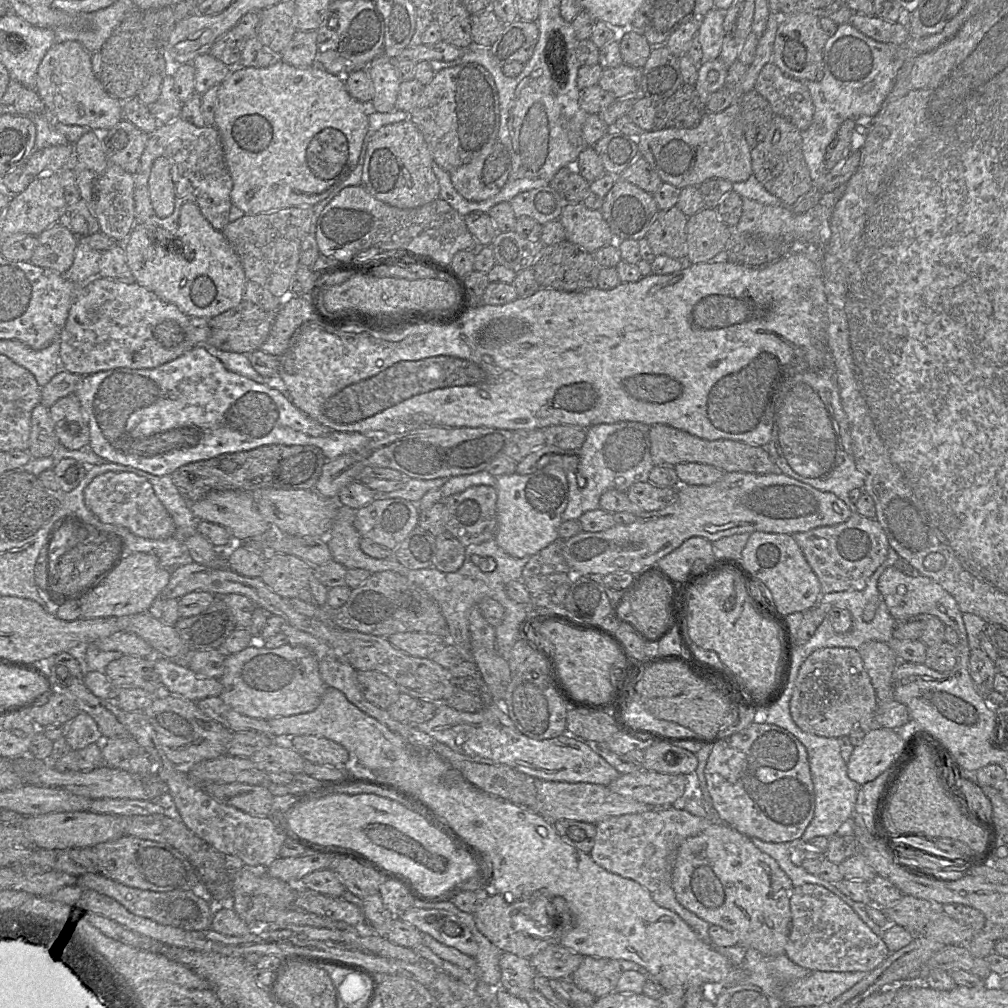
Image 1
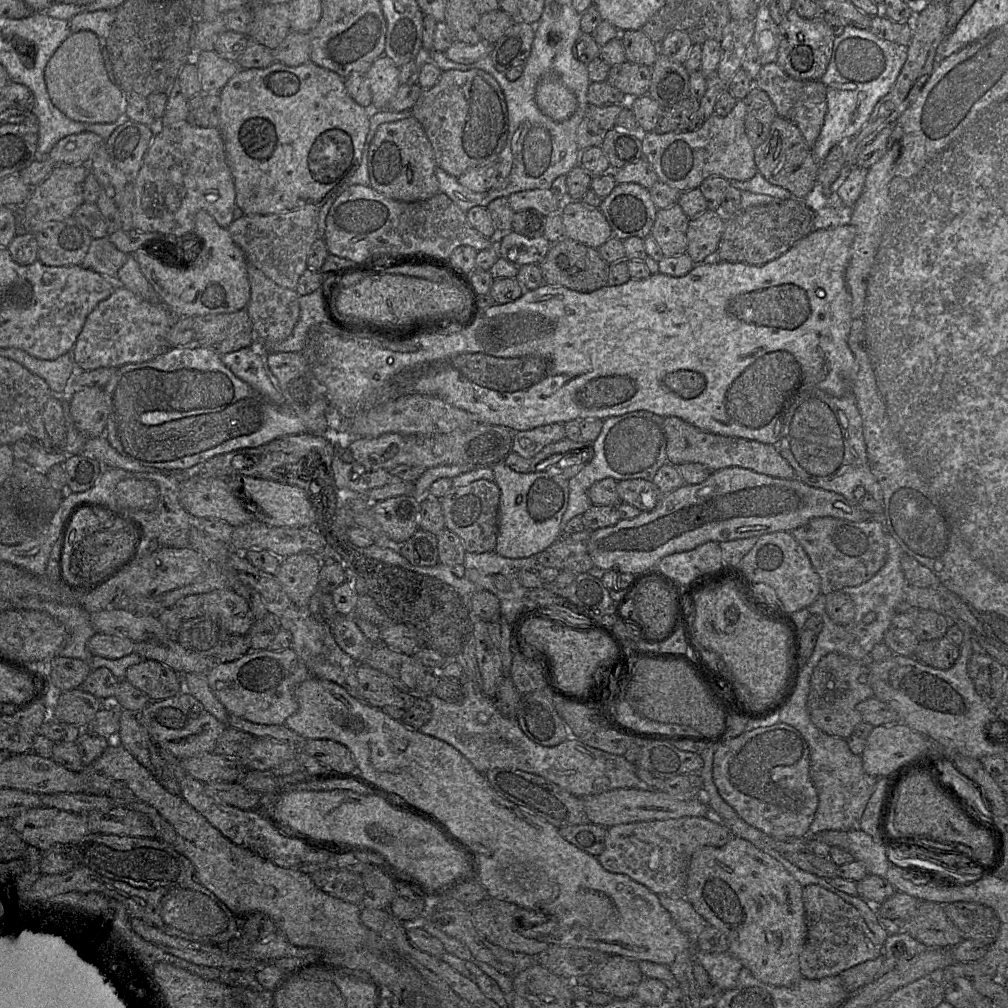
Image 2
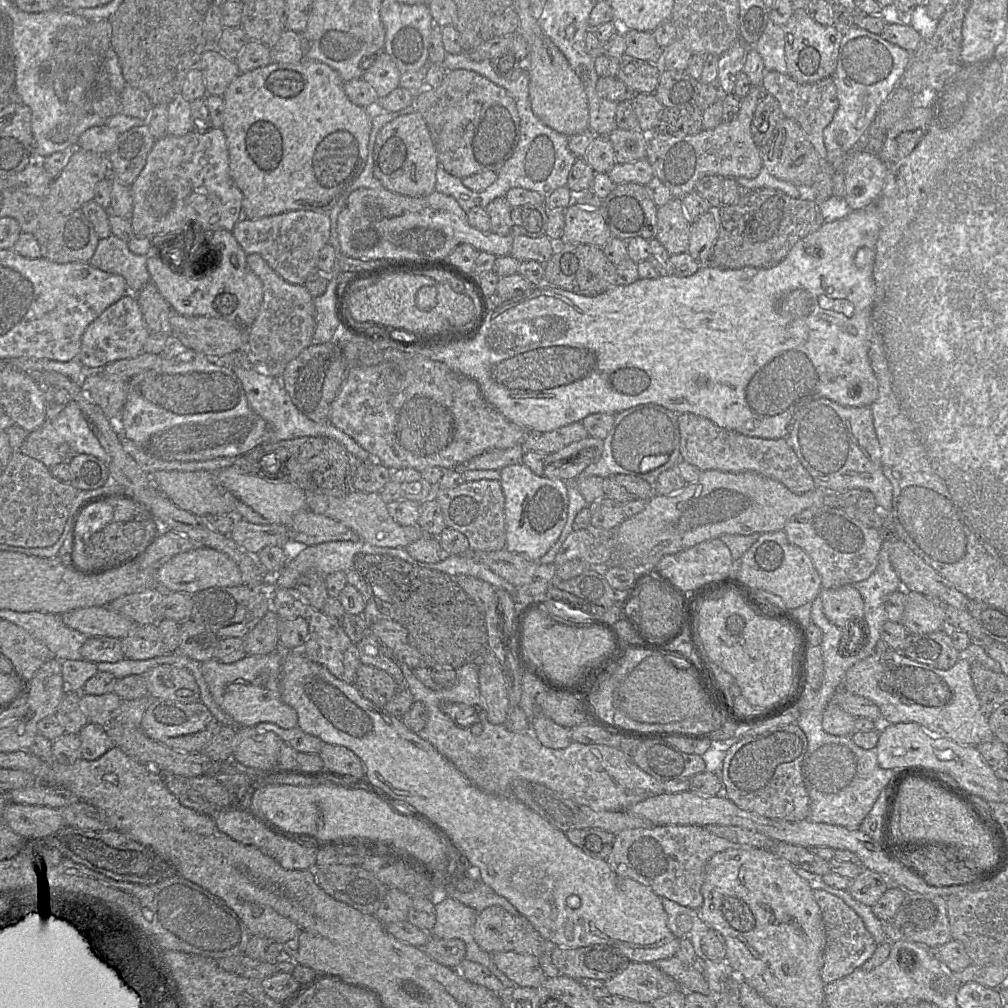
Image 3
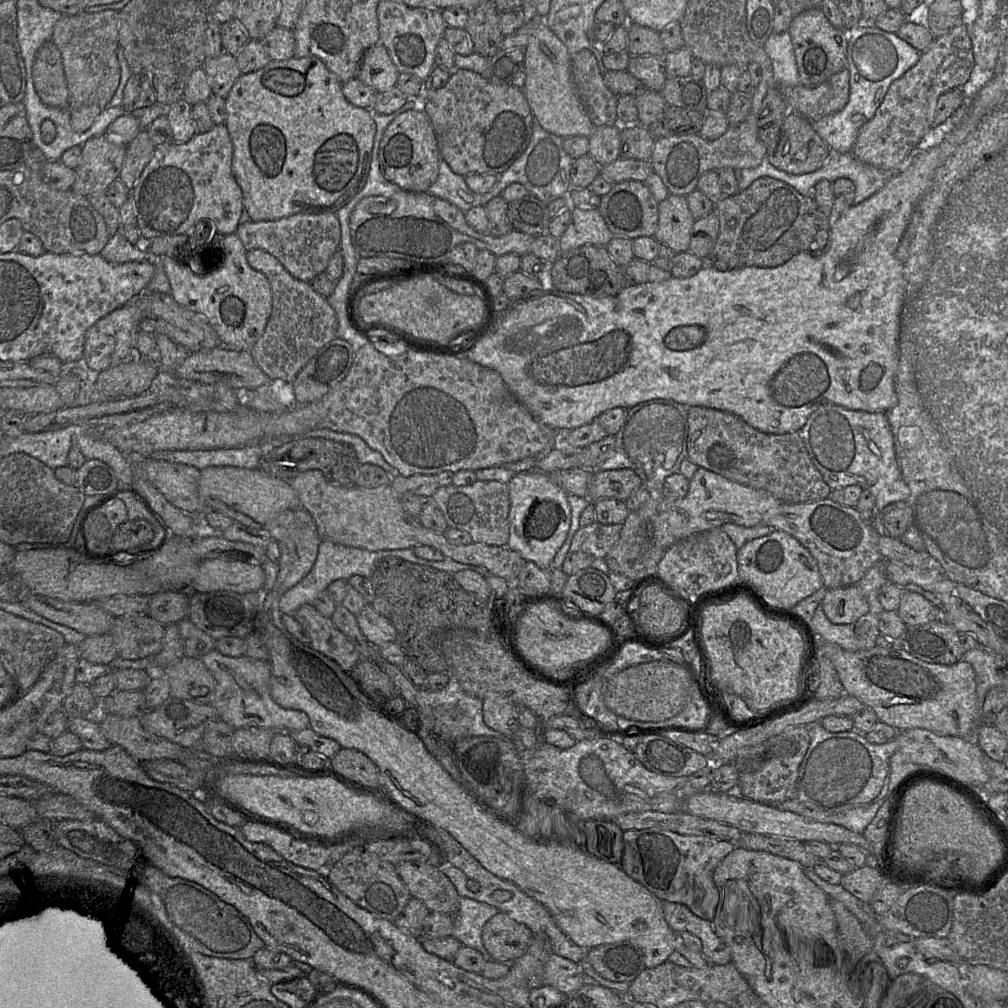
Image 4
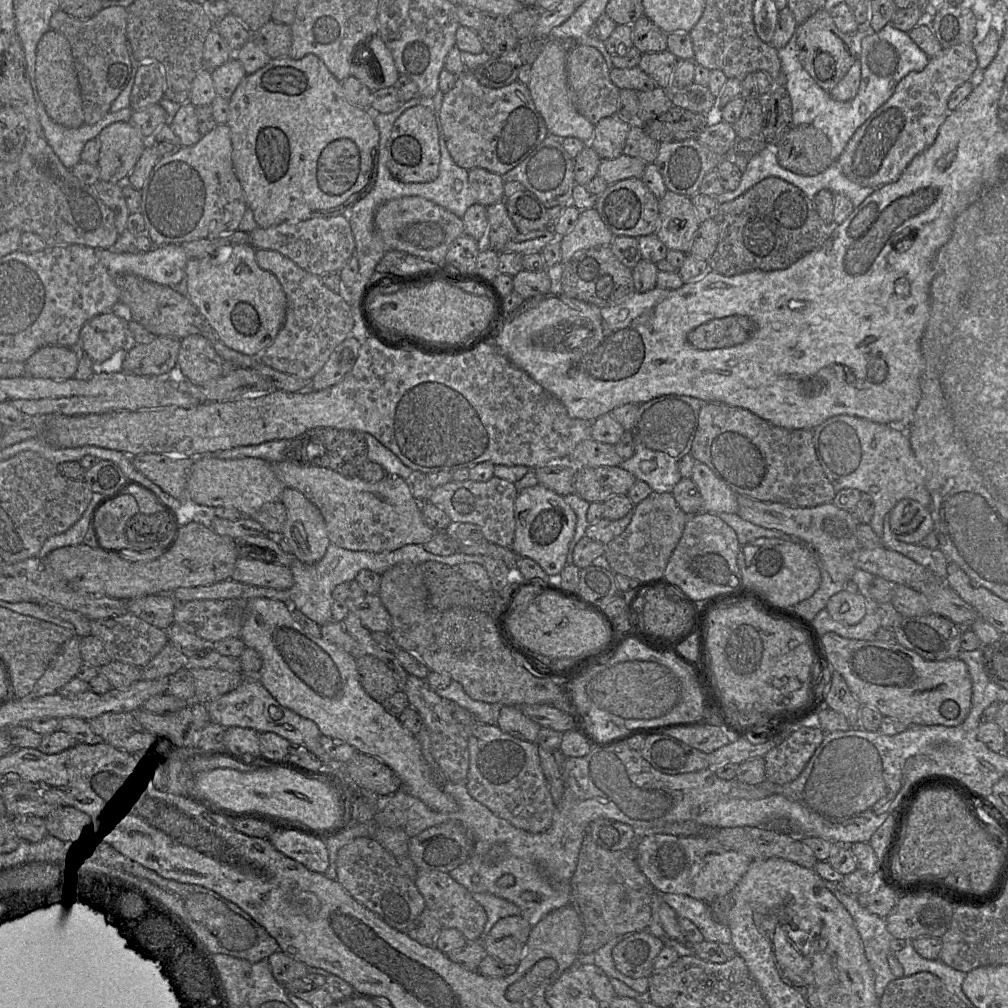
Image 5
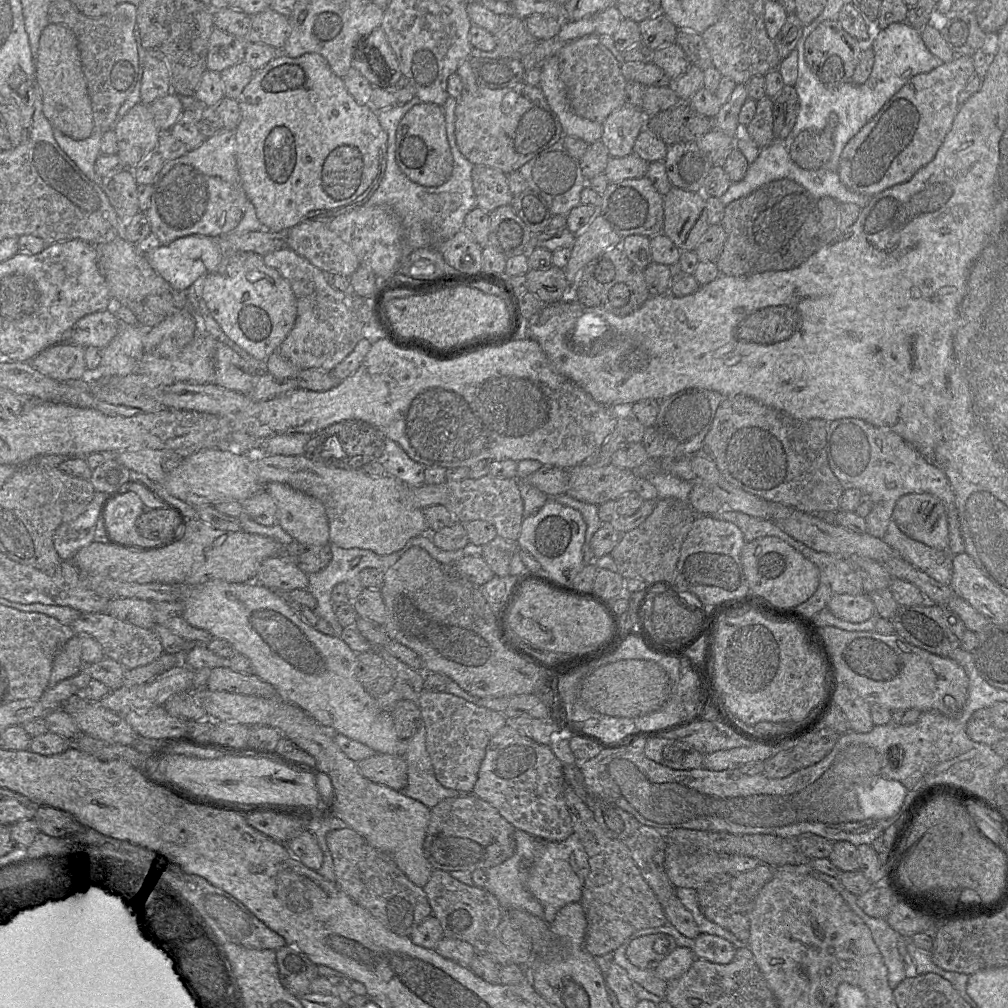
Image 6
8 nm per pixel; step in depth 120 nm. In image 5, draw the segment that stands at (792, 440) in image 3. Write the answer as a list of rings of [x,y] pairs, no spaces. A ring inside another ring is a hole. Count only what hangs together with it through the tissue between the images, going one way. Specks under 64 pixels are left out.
[[[841,414],[826,419],[812,431],[817,458],[835,491],[853,488],[872,497],[874,514],[869,524],[880,539],[884,516],[901,499],[913,499],[929,507],[930,494],[925,487],[924,472],[911,448],[906,429]]]

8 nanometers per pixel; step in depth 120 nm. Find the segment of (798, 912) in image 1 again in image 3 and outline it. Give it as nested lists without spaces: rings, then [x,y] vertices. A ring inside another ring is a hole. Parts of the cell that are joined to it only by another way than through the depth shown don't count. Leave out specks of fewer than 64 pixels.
[[[820,889],[814,890],[814,897],[820,907],[826,932],[821,978],[829,984],[860,968],[874,954],[877,944],[862,919],[842,899]]]

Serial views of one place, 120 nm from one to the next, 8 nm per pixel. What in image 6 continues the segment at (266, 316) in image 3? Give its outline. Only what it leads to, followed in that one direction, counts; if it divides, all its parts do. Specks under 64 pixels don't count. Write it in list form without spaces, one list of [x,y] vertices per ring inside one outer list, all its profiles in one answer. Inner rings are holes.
[[[284,247],[265,254],[263,261],[288,281],[297,301],[295,324],[278,351],[298,369],[332,370],[364,336],[371,343],[381,338],[373,327],[364,325],[355,315],[348,304],[347,294],[330,286],[324,271],[312,265],[306,258]]]

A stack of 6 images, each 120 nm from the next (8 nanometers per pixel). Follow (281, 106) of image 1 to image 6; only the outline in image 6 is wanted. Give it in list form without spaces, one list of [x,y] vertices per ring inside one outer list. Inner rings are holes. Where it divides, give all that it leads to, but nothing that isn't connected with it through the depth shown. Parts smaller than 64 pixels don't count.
[[[279,53],[264,67],[254,71],[250,82],[238,99],[241,118],[233,131],[237,167],[243,189],[250,203],[255,207],[256,215],[265,230],[287,232],[290,228],[309,220],[329,221],[331,218],[363,206],[378,188],[387,162],[387,133],[380,125],[378,112],[370,105],[360,105],[347,91],[343,78],[338,77],[330,68],[327,60],[317,53],[305,53],[292,58]]]

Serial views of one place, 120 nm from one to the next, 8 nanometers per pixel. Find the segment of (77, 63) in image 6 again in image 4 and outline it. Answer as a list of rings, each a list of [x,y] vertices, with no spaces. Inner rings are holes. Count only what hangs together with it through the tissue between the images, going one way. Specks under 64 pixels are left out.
[[[46,41],[36,53],[32,77],[35,90],[44,104],[68,109],[69,92],[61,53],[53,41]]]

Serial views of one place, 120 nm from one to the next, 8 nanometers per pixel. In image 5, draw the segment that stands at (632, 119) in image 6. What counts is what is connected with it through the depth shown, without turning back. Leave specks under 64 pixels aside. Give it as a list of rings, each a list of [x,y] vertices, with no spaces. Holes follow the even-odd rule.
[[[618,113],[605,117],[596,123],[589,145],[601,160],[617,158],[623,154],[631,124]]]

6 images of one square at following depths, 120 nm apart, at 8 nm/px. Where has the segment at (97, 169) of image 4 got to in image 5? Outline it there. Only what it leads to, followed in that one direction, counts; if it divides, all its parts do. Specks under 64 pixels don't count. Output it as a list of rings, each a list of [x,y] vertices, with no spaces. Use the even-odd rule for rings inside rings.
[[[119,121],[107,126],[97,139],[100,144],[96,163],[99,181],[123,184],[148,145],[148,141],[129,121]]]

